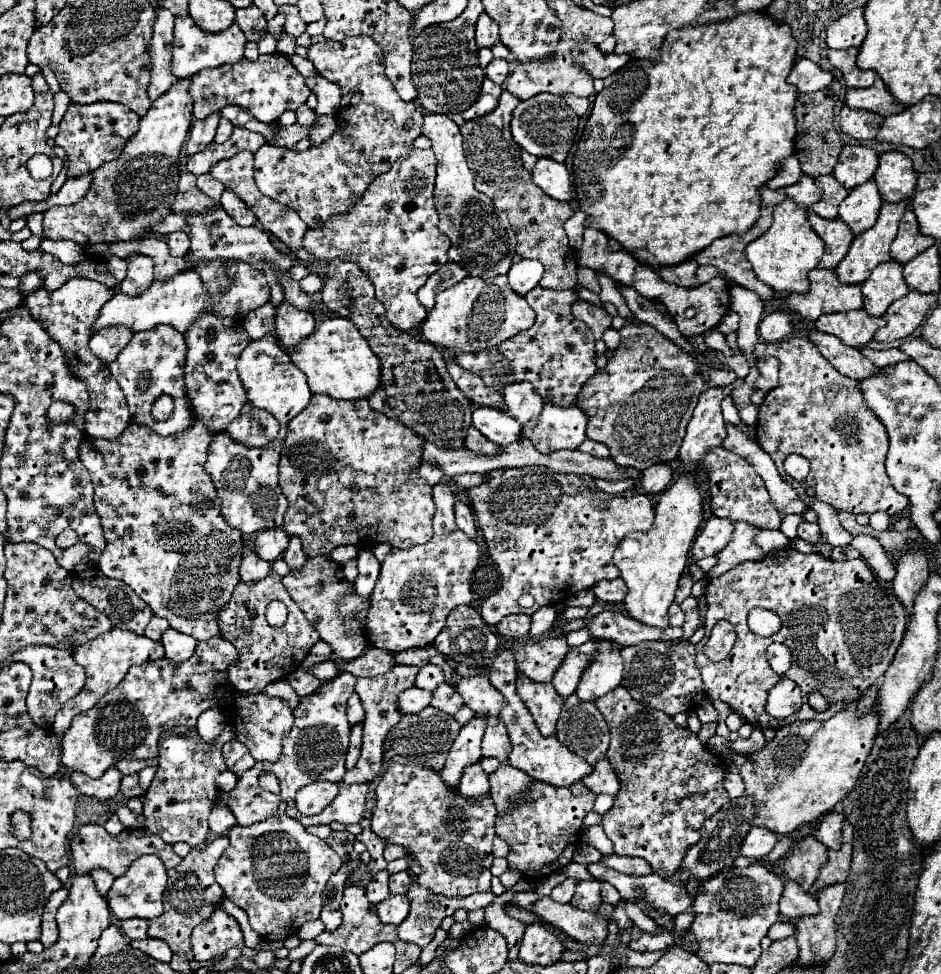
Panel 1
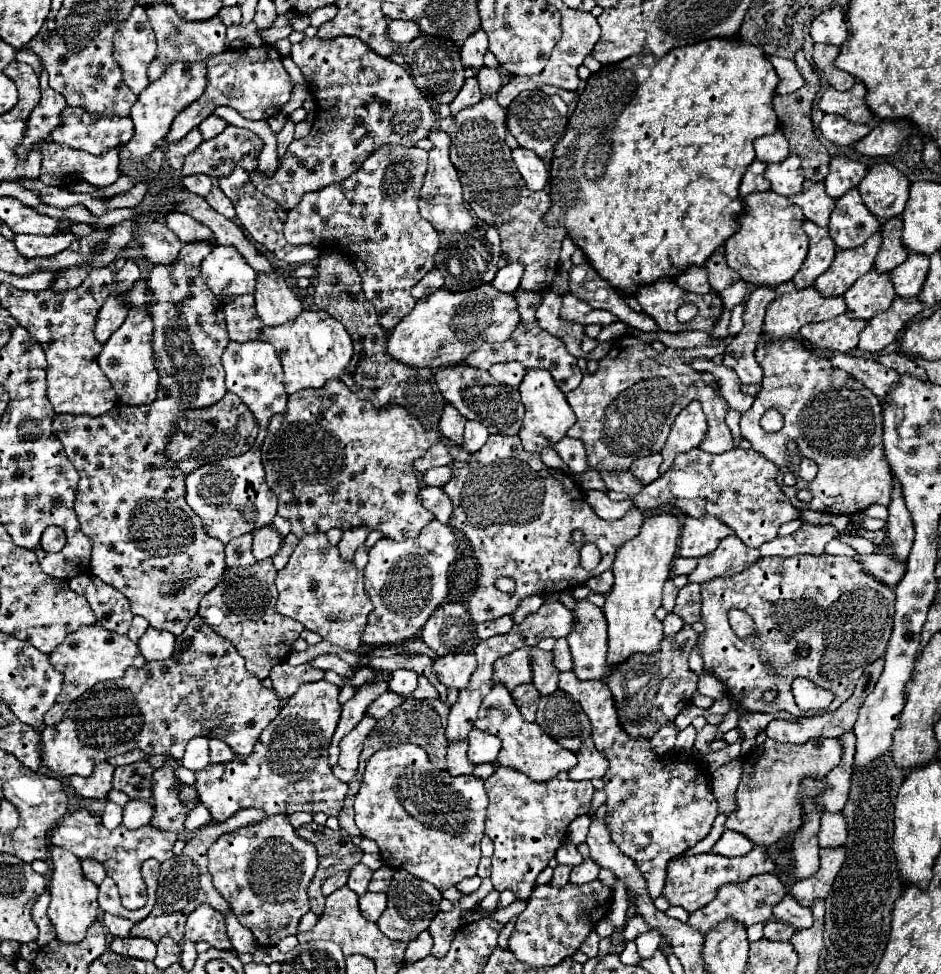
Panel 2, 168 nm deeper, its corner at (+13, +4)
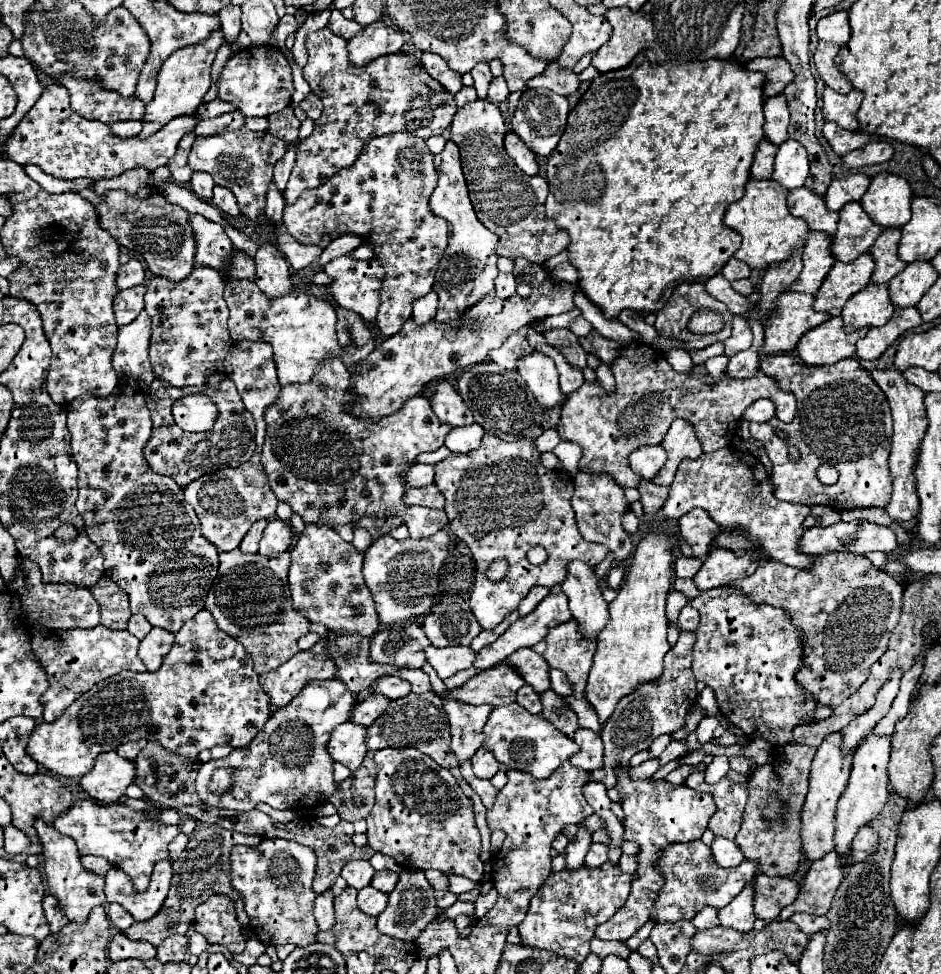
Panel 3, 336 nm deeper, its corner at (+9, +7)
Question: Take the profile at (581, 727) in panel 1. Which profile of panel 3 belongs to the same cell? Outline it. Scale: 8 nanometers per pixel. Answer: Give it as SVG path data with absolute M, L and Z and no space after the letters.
M547 690L541 694L541 702L543 702L543 718L549 720L557 730L561 730L565 736L573 738L577 726L577 716L573 714L573 710L569 706L565 706L565 700L555 694L553 690Z

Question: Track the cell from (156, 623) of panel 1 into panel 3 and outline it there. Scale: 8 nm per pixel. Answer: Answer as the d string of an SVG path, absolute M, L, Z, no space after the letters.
M133 614L131 618L129 618L129 628L127 628L133 636L137 636L139 640L141 638L145 638L147 634L149 634L149 630L151 630L151 624L145 620L145 616L141 616L141 614Z

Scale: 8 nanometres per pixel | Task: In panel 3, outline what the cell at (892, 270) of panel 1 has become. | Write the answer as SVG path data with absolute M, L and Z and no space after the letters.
M869 284L847 300L841 314L843 328L845 332L855 332L859 328L883 326L893 316L893 310L887 286Z

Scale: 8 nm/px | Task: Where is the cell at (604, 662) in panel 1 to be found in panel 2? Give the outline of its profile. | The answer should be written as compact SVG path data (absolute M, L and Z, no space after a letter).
M577 601L575 607L577 627L567 635L571 657L573 657L573 673L577 679L605 679L607 665L607 621L599 607L589 601Z

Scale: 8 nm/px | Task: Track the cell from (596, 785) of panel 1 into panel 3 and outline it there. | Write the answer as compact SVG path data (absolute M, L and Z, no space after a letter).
M579 728L573 740L579 744L579 752L573 754L569 762L585 772L593 772L595 768L601 768L601 756L603 756L601 734L587 728Z

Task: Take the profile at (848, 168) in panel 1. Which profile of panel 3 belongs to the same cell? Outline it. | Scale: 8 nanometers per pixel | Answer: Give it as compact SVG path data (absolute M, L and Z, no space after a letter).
M849 174L845 178L835 178L825 194L825 204L831 212L839 212L849 202L859 202L869 188L869 178L865 174Z

